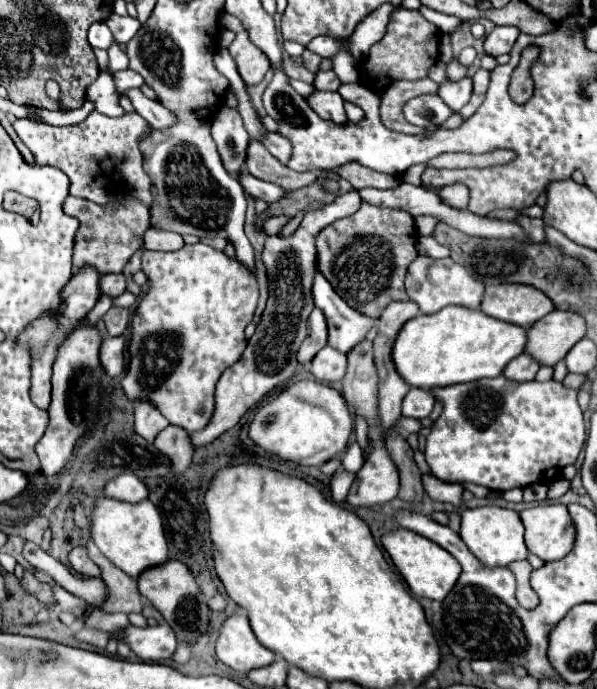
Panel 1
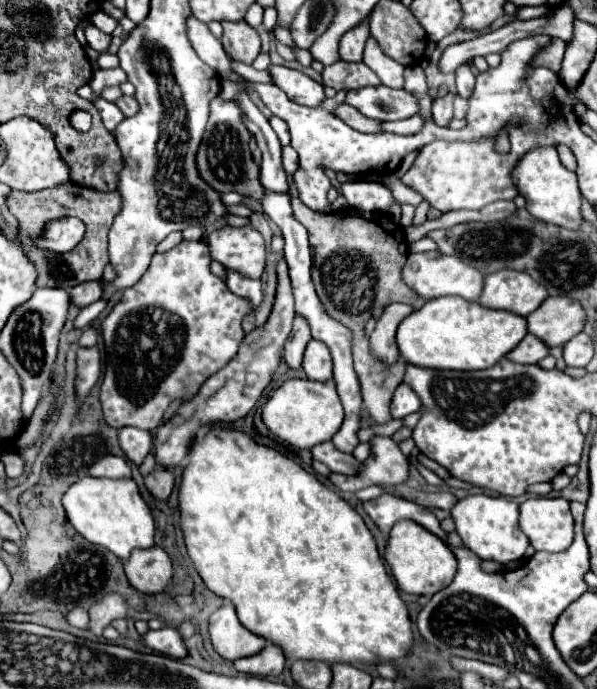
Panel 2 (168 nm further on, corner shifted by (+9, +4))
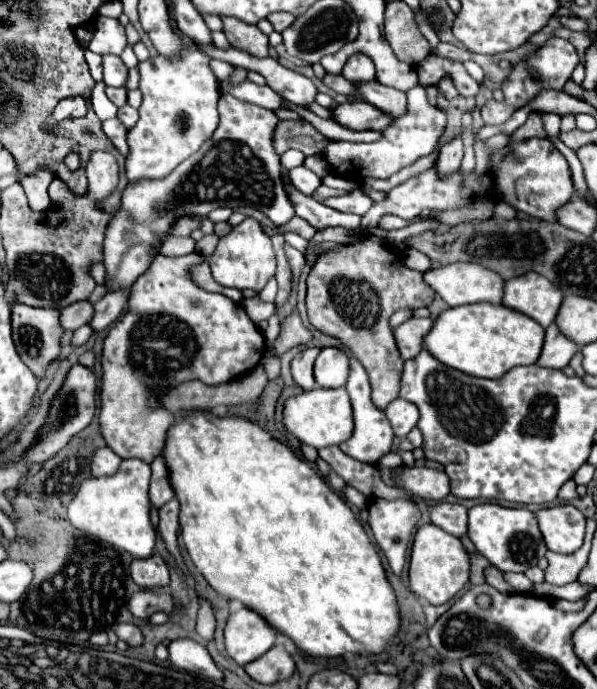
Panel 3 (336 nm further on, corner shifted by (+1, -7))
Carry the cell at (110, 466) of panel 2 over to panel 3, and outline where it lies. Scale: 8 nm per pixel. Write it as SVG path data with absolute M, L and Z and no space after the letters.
M102 447L102 449L96 449L96 451L94 451L90 469L92 469L92 475L94 475L94 477L112 475L112 473L118 469L118 463L120 463L118 455L114 455L114 451L110 451L108 447Z

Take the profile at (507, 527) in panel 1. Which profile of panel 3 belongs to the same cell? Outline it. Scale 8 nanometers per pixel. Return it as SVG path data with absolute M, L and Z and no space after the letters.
M494 503L474 505L468 511L468 537L476 545L478 553L484 555L502 573L504 571L522 573L532 563L536 565L538 559L542 559L544 553L548 551L544 537L538 529L534 513L524 509L524 507L510 509L510 507L500 507Z

